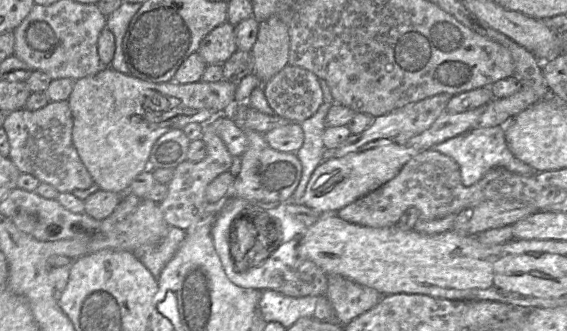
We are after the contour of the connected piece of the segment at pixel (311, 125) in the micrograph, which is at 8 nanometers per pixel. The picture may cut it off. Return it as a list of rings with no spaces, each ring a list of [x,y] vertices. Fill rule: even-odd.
[[[323,102],[314,115],[300,123],[304,140],[301,148],[296,152],[296,156],[301,163],[302,174],[291,198],[294,203],[301,203],[312,173],[325,160],[323,133],[326,129],[325,118],[331,106],[332,103]]]

